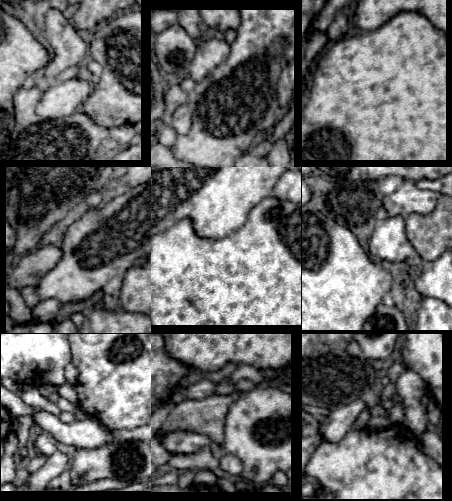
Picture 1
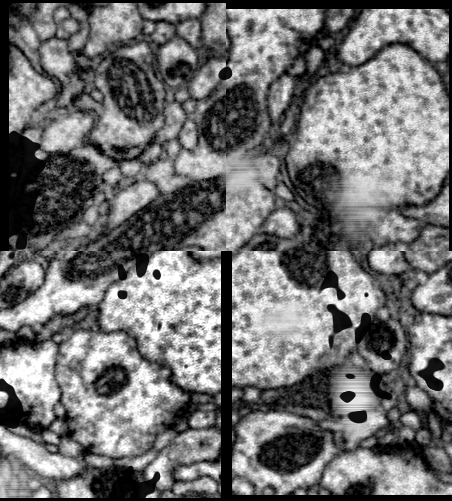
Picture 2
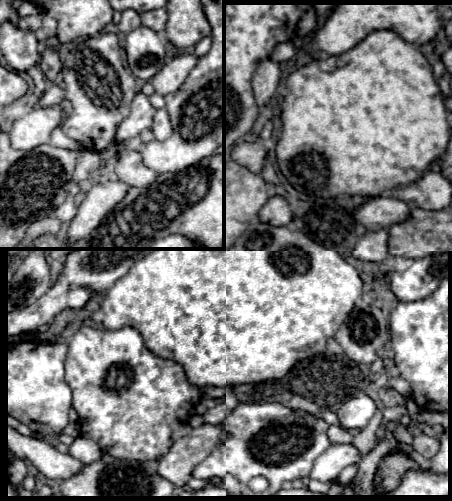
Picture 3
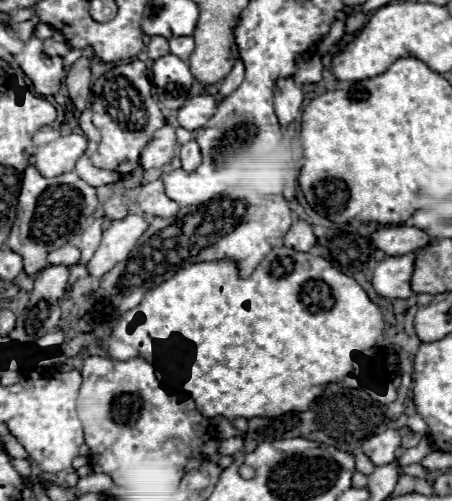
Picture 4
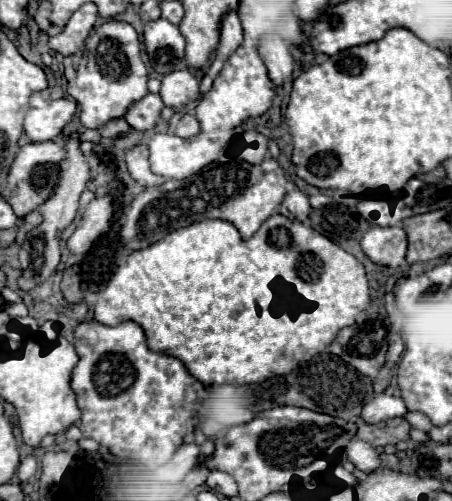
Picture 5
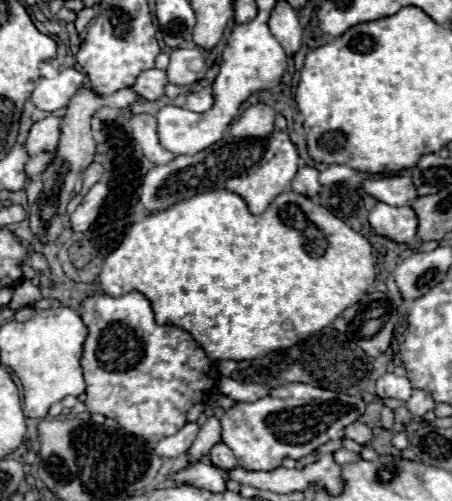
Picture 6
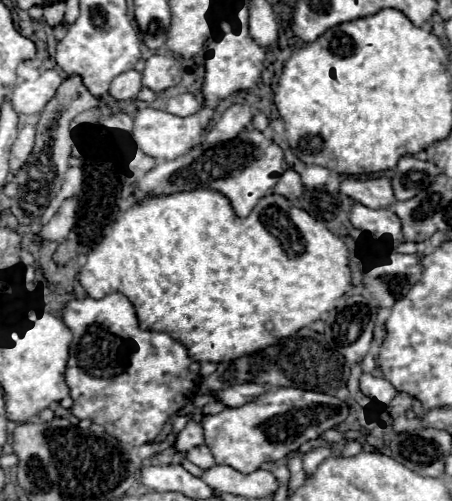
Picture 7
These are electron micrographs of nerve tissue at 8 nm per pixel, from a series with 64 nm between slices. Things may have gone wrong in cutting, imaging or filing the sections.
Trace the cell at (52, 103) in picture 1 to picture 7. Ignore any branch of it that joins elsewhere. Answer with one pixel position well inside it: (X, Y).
(30, 97)

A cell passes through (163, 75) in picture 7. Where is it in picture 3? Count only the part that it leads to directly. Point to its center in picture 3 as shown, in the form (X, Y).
(171, 78)

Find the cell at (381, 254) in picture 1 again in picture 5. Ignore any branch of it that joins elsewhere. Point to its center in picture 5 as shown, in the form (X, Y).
(386, 246)

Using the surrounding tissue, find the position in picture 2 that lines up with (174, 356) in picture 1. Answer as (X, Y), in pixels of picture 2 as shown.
(172, 385)

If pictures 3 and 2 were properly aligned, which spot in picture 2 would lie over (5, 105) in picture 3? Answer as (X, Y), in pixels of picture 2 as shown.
(35, 105)

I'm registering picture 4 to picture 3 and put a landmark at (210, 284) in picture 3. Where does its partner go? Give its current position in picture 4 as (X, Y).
(222, 319)

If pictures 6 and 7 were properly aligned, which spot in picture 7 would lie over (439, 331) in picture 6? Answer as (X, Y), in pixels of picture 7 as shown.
(420, 336)

